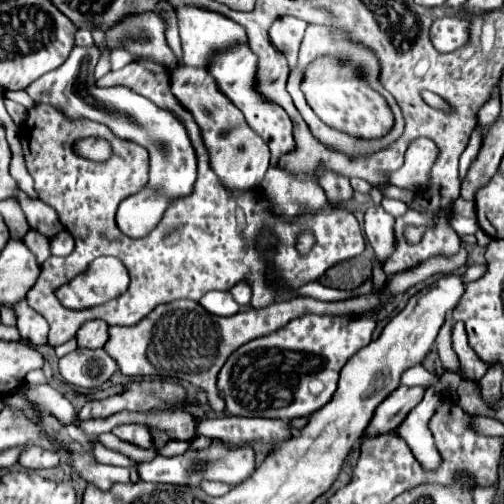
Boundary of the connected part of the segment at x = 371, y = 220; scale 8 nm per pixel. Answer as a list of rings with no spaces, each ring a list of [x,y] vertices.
[[[370,207],[364,215],[364,233],[378,261],[386,261],[394,249],[394,217],[382,207]]]

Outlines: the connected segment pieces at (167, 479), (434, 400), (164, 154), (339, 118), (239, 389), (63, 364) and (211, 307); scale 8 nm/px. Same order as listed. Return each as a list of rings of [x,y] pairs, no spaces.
[[[210,445],[200,451],[186,451],[174,457],[156,455],[152,461],[136,463],[136,471],[142,481],[150,483],[176,483],[176,485],[200,485],[202,479],[218,479],[226,481],[232,487],[248,479],[254,471],[254,451],[252,447],[228,447],[228,445]]]
[[[436,385],[430,387],[422,399],[422,403],[418,403],[408,417],[402,421],[402,425],[396,429],[396,433],[406,439],[406,443],[410,445],[410,449],[414,451],[414,457],[426,467],[426,469],[434,469],[440,461],[438,451],[434,447],[434,439],[432,433],[428,429],[428,421],[432,419],[432,413],[436,413],[436,409],[440,407],[440,401],[444,401],[444,397],[450,397],[450,391]]]
[[[94,43],[90,47],[74,47],[68,61],[44,77],[36,79],[34,85],[26,89],[26,93],[34,101],[50,103],[64,111],[70,119],[96,119],[98,123],[104,123],[116,137],[124,141],[134,141],[142,145],[150,155],[150,177],[148,185],[142,187],[136,195],[130,195],[124,199],[118,207],[116,221],[118,227],[130,235],[130,237],[144,237],[148,235],[158,221],[162,219],[162,213],[176,201],[188,195],[188,157],[196,157],[188,131],[180,123],[178,117],[174,117],[166,109],[158,109],[148,99],[132,101],[132,95],[126,93],[126,97],[120,97],[120,93],[96,89],[94,87],[94,67],[102,55],[102,49]]]
[[[322,59],[308,69],[304,83],[302,83],[302,91],[306,95],[308,105],[314,109],[314,113],[324,123],[328,123],[330,127],[336,127],[340,131],[346,131],[350,135],[366,137],[366,139],[382,137],[390,131],[390,127],[394,123],[392,111],[390,111],[388,103],[384,101],[384,97],[380,97],[376,91],[372,91],[360,73],[352,71],[346,65],[338,65],[330,59]]]
[[[304,315],[290,321],[286,327],[252,339],[244,347],[236,349],[218,373],[218,391],[226,403],[230,415],[242,417],[272,417],[272,419],[296,419],[310,417],[322,409],[334,395],[338,385],[338,373],[346,361],[372,341],[376,321],[372,317],[332,317],[332,315]]]
[[[76,349],[60,359],[60,375],[74,387],[100,387],[118,369],[104,349]]]
[[[208,291],[202,299],[200,305],[212,313],[212,315],[236,315],[238,313],[238,303],[232,299],[228,291]]]

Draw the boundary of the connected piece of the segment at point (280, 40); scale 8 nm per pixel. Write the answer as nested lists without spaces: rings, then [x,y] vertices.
[[[278,17],[270,27],[270,39],[276,45],[276,49],[286,55],[290,69],[296,67],[298,47],[300,47],[306,27],[308,27],[308,23],[296,19],[296,17]]]

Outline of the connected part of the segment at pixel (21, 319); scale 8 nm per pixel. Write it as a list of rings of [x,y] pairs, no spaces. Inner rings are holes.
[[[24,299],[14,305],[14,313],[18,317],[18,331],[24,341],[36,347],[48,343],[48,323],[42,315],[32,311]]]

